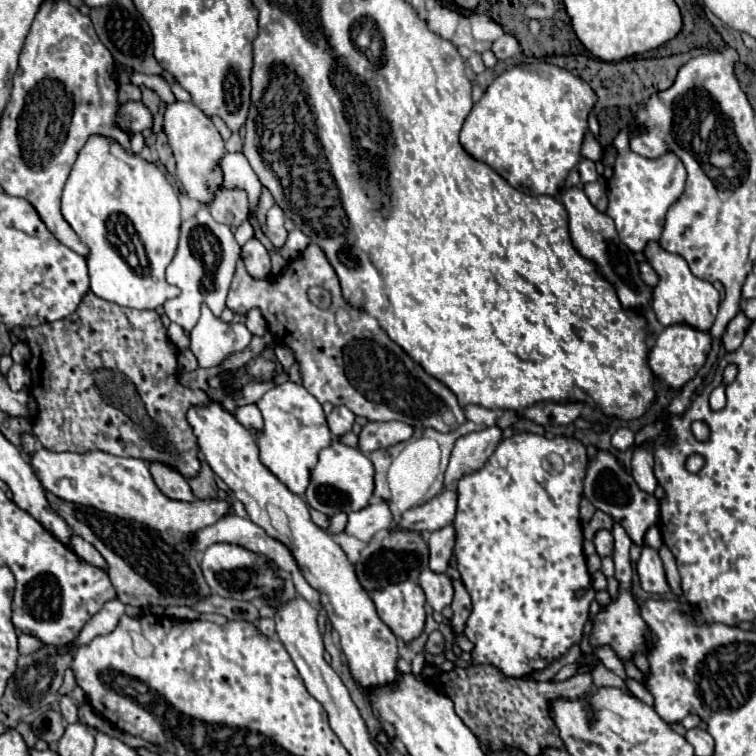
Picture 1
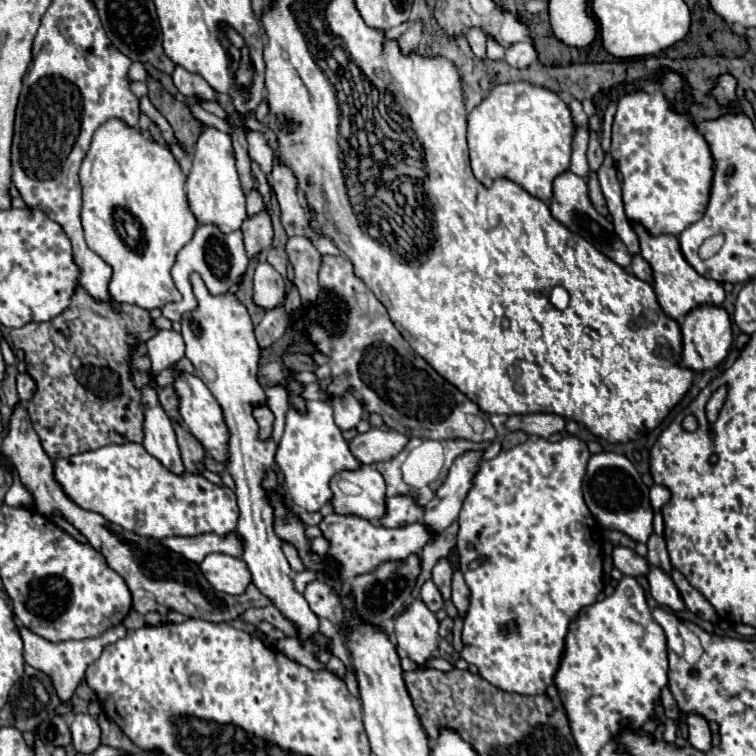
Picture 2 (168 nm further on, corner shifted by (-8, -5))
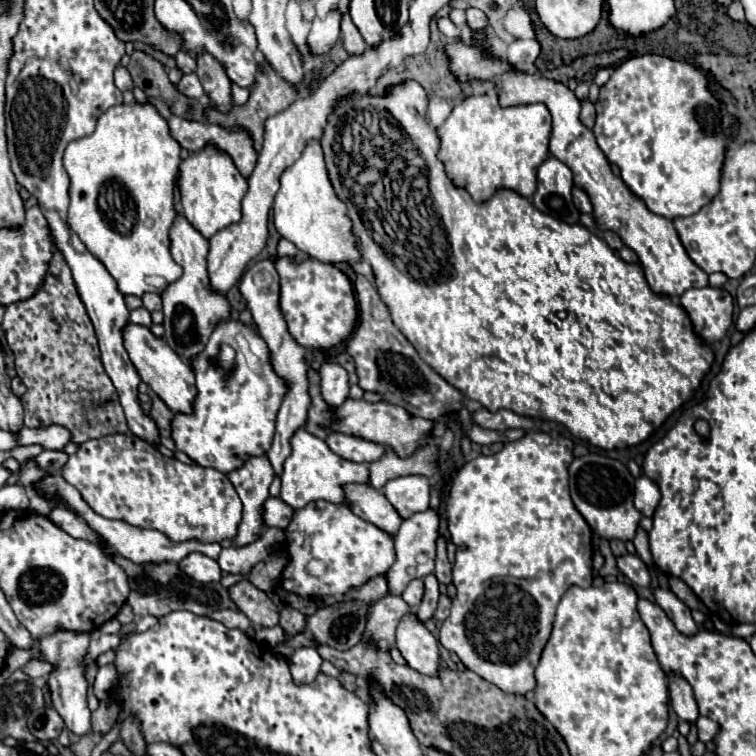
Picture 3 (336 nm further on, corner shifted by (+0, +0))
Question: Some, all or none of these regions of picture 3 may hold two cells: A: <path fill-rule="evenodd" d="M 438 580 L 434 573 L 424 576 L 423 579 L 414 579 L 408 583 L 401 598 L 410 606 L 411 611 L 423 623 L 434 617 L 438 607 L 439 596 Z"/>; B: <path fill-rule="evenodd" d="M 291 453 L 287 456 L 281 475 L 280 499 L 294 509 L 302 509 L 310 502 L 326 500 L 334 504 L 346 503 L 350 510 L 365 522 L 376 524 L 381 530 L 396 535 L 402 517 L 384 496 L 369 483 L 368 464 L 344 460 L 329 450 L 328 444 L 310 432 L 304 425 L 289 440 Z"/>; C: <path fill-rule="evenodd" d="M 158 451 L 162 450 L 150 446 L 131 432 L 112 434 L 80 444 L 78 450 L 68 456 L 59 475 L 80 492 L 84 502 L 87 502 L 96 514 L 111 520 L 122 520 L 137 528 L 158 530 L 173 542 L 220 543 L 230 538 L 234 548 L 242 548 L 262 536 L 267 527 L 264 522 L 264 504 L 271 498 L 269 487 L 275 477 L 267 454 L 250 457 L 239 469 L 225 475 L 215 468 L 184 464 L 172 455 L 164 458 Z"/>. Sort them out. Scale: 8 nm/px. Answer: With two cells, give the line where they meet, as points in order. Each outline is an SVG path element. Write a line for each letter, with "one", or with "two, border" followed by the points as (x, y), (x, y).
A: two, border (423, 579), (423, 596), (416, 611)
B: two, border (368, 483), (347, 482), (342, 487), (345, 502)
C: two, border (226, 475), (242, 506), (233, 539)

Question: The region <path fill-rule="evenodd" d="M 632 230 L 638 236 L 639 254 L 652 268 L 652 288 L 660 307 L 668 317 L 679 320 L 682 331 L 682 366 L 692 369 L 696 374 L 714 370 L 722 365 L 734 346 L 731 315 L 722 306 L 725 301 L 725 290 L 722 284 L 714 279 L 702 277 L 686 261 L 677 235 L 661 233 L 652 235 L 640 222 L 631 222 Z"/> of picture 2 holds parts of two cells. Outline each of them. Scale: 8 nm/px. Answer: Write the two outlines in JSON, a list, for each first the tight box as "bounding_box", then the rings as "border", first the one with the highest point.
[{"bounding_box":[631,222,726,321],"border":[[[631,222],[631,226],[639,239],[639,254],[652,268],[652,288],[655,291],[657,301],[668,317],[680,321],[691,309],[703,305],[703,303],[722,306],[726,294],[722,288],[723,285],[712,278],[707,279],[707,277],[702,277],[697,273],[696,269],[686,261],[684,254],[682,254],[677,235],[670,233],[652,235],[640,222]]]},{"bounding_box":[680,303,734,374],"border":[[[703,303],[691,309],[687,315],[680,320],[682,331],[682,366],[692,369],[696,374],[706,370],[714,370],[722,365],[724,359],[729,355],[729,350],[734,346],[733,327],[731,315],[721,305]]]}]

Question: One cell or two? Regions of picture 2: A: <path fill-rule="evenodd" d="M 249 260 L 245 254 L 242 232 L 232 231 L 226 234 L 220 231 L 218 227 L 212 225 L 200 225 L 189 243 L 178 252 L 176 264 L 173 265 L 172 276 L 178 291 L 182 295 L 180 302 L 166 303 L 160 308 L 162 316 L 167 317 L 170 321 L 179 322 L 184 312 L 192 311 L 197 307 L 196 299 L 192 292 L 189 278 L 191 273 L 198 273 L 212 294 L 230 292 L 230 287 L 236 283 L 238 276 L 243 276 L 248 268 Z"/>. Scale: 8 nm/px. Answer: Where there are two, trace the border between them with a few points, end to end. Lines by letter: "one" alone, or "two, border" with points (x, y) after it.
A: one

